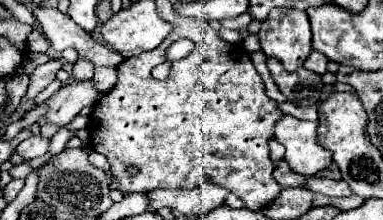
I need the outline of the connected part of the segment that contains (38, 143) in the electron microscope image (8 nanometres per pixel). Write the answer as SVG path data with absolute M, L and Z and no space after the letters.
M33 135L33 137L29 137L17 145L17 153L23 159L35 159L35 157L45 155L49 151L49 145L51 145L51 139L41 137L41 135Z

